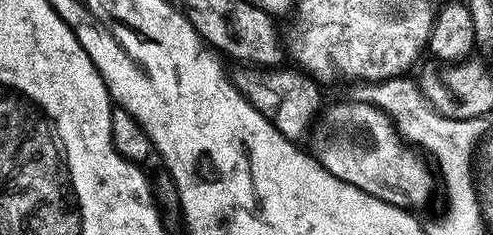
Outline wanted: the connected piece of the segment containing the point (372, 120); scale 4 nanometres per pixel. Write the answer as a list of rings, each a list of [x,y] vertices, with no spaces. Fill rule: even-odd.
[[[361,102],[323,107],[312,124],[314,141],[308,144],[309,151],[328,174],[336,174],[336,178],[397,208],[419,210],[434,196],[436,176],[426,165],[427,157],[399,136],[389,115],[372,103]]]

